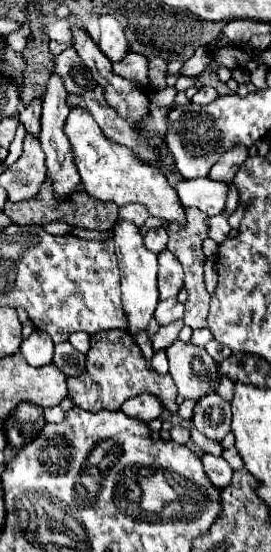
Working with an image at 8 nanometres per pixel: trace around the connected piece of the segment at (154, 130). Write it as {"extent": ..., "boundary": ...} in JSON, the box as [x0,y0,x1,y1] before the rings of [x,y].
{"extent":[67,85,173,165],"boundary":[[[97,85],[95,89],[85,91],[83,95],[69,95],[67,97],[67,105],[69,105],[69,109],[71,107],[83,107],[83,109],[87,109],[95,117],[97,125],[107,135],[107,139],[111,139],[111,141],[115,141],[119,145],[129,147],[131,151],[135,151],[135,155],[139,155],[139,159],[145,159],[147,165],[159,165],[159,149],[165,145],[165,133],[167,133],[167,113],[173,109],[173,105],[171,107],[159,107],[155,103],[149,103],[147,119],[143,119],[143,123],[131,123],[131,121],[119,117],[111,109],[111,105],[107,105],[103,93],[105,93],[103,87]]]}

